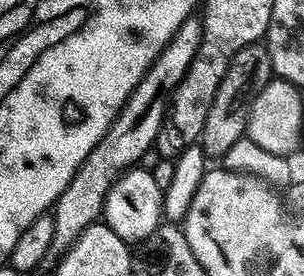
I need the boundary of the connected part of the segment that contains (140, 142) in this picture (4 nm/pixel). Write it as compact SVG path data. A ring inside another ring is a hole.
M191 16L178 29L174 39L167 44L165 52L154 62L154 67L144 76L144 80L136 88L136 92L128 100L114 127L106 133L106 139L88 156L88 160L78 170L72 184L60 196L57 206L52 211L56 224L56 240L52 240L50 258L61 260L88 228L99 225L106 212L106 201L114 185L125 174L139 165L138 162L146 153L155 149L162 126L168 117L168 99L178 89L188 68L194 63L202 43L202 23L197 17Z

